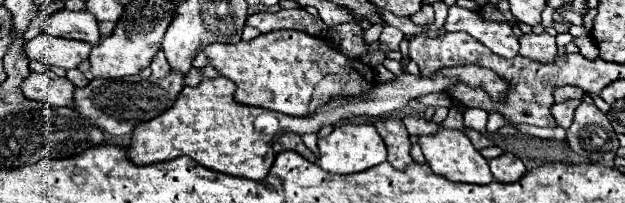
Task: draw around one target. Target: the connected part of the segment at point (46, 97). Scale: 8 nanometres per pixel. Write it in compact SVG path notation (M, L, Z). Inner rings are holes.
M30 72L22 82L22 92L28 100L40 100L50 106L70 106L74 84L68 78L60 78L54 72Z

